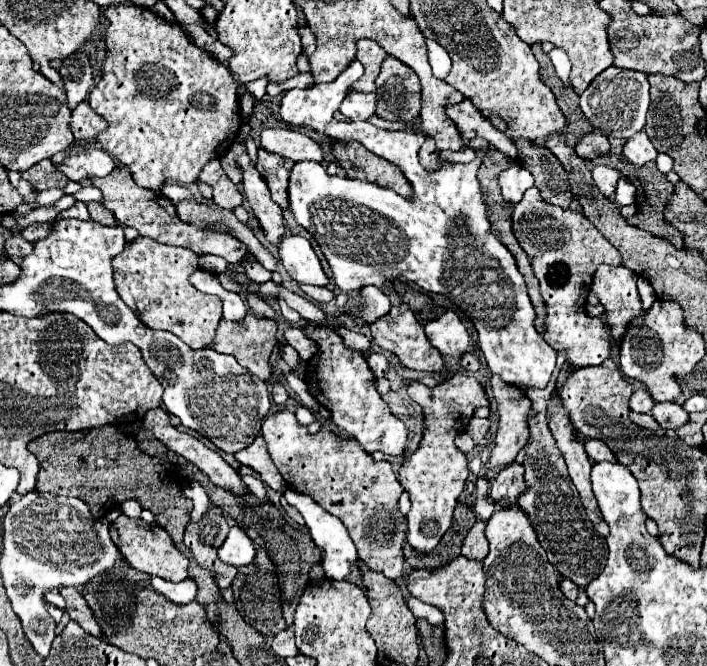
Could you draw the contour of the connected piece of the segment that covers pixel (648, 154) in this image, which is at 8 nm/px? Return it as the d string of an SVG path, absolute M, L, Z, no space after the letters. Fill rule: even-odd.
M645 131L627 139L627 143L623 147L623 159L627 159L633 165L645 165L645 163L653 161L655 157L657 157L657 149L653 147L653 143Z

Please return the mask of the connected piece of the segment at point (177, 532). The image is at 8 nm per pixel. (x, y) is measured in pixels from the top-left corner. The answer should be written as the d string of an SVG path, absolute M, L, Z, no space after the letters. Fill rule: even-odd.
M103 425L97 429L87 431L53 431L37 437L27 445L27 449L39 459L41 471L37 477L37 491L41 493L55 493L55 495L67 495L67 497L81 497L85 499L95 513L103 513L105 509L117 507L117 503L123 503L129 497L137 497L143 505L143 509L149 509L159 515L157 525L165 527L171 539L177 543L177 547L191 559L189 575L197 579L199 593L197 601L203 605L203 599L211 597L215 601L215 589L217 583L203 571L195 561L191 551L183 545L183 531L189 523L189 511L193 507L191 499L183 495L183 485L175 479L163 481L163 467L157 457L143 453L137 443L127 437L115 433L113 425ZM113 449L113 459L107 455L107 451Z

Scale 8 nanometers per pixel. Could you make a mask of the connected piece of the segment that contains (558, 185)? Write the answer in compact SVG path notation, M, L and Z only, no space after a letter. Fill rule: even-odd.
M523 141L517 161L535 177L535 187L541 191L543 201L549 205L559 205L563 209L569 207L573 193L567 173L549 149L541 149L529 141Z

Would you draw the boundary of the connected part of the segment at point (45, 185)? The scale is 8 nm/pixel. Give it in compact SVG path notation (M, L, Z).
M45 159L43 163L35 163L35 167L23 171L21 177L25 181L29 181L31 187L37 191L53 189L53 187L57 187L57 183L65 183L65 185L69 183L69 179L65 175L59 175L59 171L55 171L55 163L51 159Z

